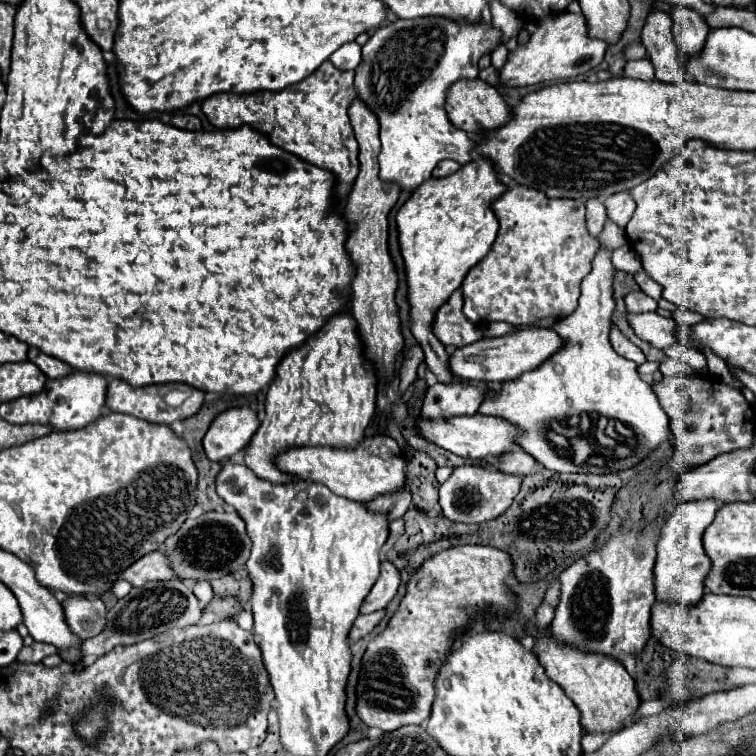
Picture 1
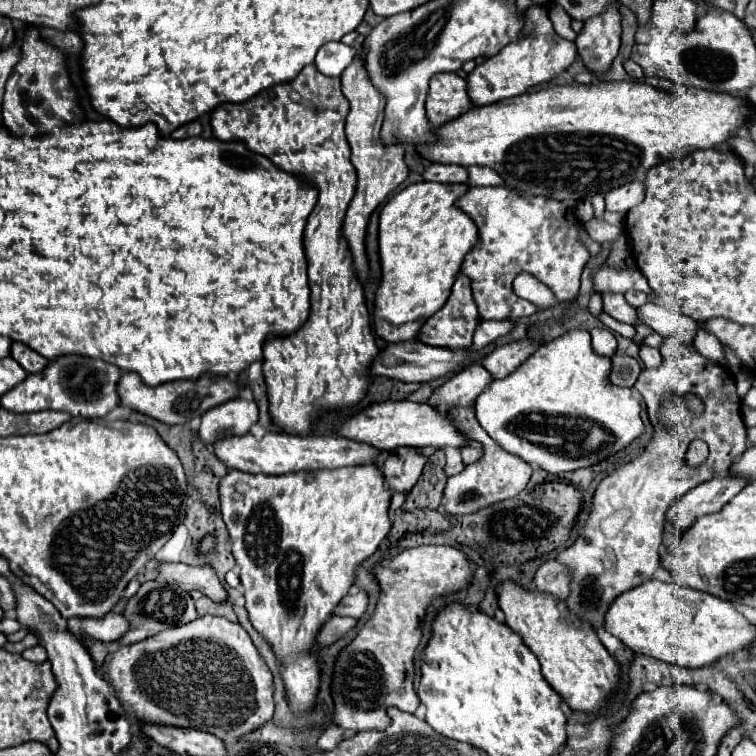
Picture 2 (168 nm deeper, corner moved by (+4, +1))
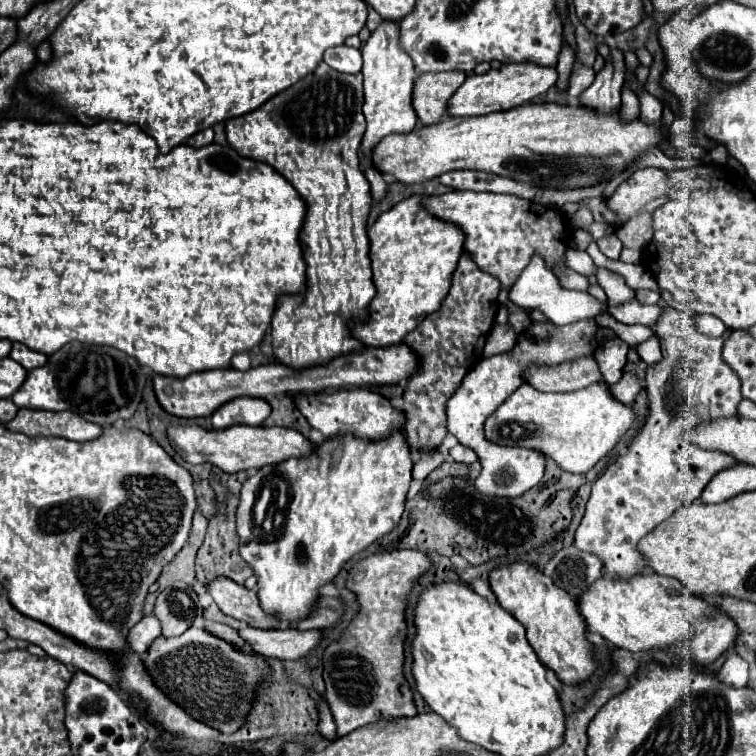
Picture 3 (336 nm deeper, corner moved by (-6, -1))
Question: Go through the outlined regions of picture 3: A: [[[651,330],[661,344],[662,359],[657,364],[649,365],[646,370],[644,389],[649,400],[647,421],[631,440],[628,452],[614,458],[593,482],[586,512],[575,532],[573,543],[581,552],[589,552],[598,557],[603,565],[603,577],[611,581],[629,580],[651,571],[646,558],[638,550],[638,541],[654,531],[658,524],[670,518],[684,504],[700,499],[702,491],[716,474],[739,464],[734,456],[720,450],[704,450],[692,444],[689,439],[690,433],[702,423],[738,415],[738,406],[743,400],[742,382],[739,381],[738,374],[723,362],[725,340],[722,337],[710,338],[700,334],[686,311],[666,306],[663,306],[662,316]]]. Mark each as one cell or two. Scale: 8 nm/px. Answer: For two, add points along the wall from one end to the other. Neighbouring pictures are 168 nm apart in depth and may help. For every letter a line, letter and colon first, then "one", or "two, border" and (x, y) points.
A: one

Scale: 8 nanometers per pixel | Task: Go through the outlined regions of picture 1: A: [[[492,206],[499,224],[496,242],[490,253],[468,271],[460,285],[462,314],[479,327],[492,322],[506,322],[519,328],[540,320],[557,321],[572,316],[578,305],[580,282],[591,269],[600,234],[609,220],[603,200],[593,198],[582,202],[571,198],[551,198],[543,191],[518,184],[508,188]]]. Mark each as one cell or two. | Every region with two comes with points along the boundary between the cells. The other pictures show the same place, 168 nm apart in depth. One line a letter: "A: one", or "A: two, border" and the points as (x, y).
A: two, border (585, 202), (585, 225), (587, 231), (597, 241)

